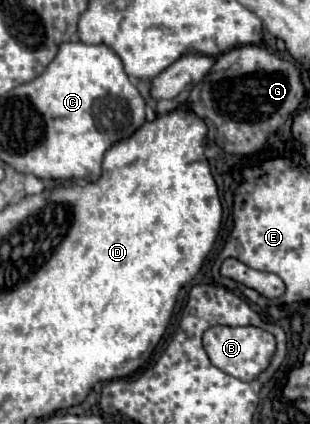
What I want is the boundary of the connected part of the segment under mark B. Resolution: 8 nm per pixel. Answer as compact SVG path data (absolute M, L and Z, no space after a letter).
M216 325L204 333L204 347L210 357L210 361L222 369L224 373L238 377L242 381L254 381L264 371L276 351L276 339L272 333L260 329L260 327L228 327L228 325Z

